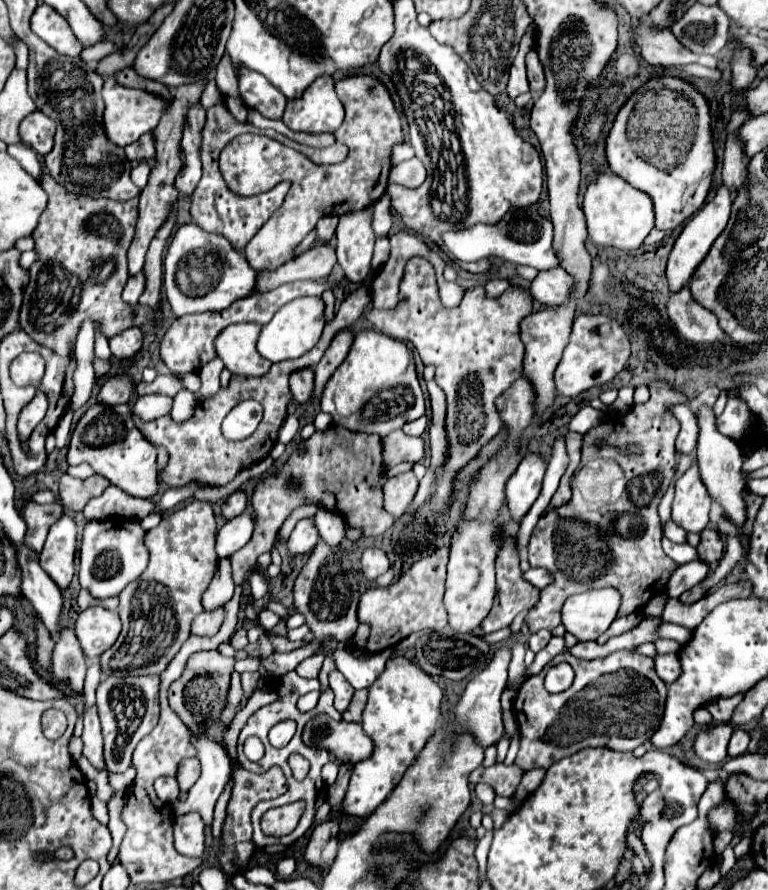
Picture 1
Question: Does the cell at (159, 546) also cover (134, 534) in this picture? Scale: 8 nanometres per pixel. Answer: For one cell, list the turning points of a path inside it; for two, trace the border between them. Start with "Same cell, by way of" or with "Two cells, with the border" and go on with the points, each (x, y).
Two cells, with the border (119, 596), (130, 583), (133, 583), (142, 575), (148, 566), (149, 549), (145, 544), (147, 532)

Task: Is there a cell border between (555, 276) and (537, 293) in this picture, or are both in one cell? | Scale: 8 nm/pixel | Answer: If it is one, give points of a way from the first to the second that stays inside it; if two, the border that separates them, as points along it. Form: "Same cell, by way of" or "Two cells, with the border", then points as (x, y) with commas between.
Same cell, by way of (543, 285)

